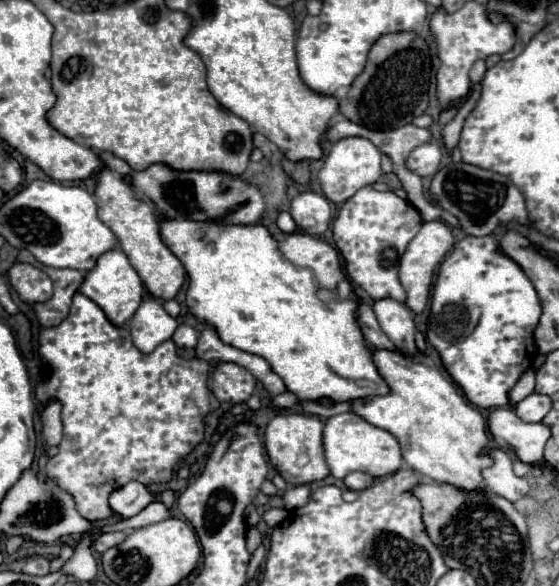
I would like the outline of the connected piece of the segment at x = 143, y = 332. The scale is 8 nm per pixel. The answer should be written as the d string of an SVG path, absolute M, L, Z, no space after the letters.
M145 299L129 321L133 343L141 353L151 353L155 347L169 341L177 327L177 319L163 309L159 299Z

